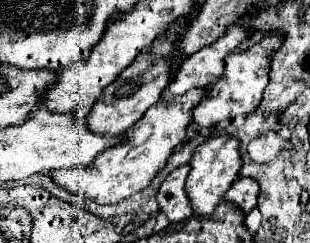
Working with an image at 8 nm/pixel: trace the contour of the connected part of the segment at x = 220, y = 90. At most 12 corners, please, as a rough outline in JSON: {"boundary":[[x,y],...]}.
{"boundary":[[280,33],[226,57],[192,129],[250,115],[268,85]]}

